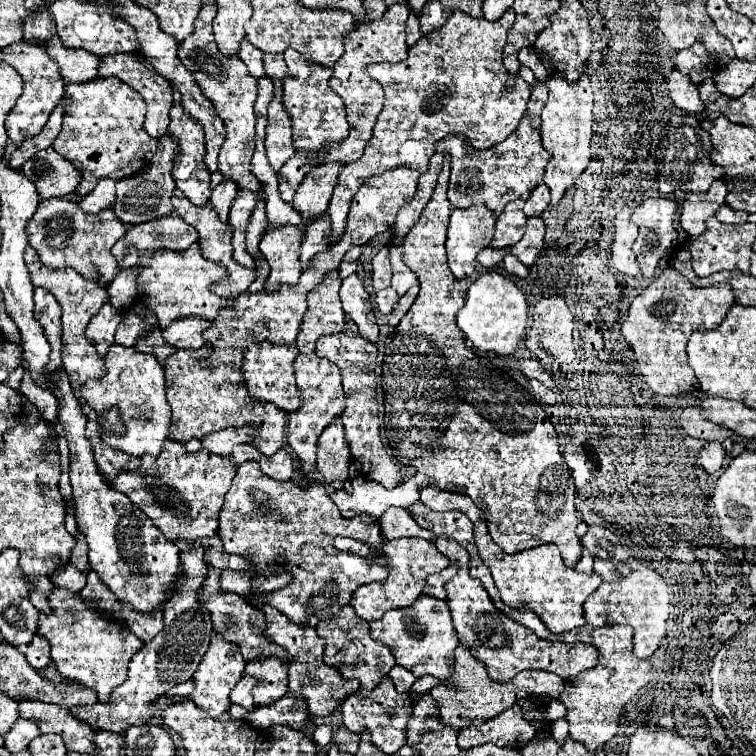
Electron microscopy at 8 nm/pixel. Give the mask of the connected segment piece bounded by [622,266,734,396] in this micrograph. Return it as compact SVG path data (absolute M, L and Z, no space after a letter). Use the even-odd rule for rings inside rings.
M672 266L664 268L662 274L632 300L628 318L622 324L622 334L630 342L636 362L640 364L640 374L652 392L676 396L684 394L684 390L700 388L686 360L686 342L696 330L716 328L732 304L734 292L730 284L722 282L708 288L698 288Z

